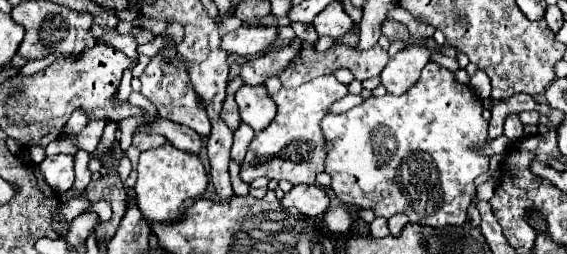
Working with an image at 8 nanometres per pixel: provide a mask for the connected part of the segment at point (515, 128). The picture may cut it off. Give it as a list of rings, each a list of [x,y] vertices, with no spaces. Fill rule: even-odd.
[[[510,114],[510,116],[506,118],[506,122],[504,122],[504,134],[506,134],[512,142],[524,138],[524,126],[522,126],[518,114]]]

